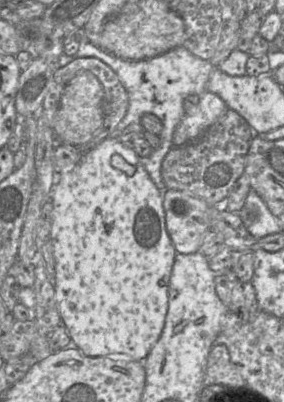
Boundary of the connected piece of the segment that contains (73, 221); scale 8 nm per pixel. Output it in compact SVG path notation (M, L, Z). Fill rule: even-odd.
M108 137L95 148L85 151L80 162L69 171L56 177L55 186L52 190L52 202L53 226L51 241L56 262L55 292L57 306L62 318L61 324L67 328L71 340L88 356L108 356L121 353L129 355L135 361L144 361L163 330L169 304L171 270L177 254L165 226L163 193L150 178L132 146ZM115 154L121 155L129 164L135 167L133 176L127 176L124 172L111 165L111 157Z

